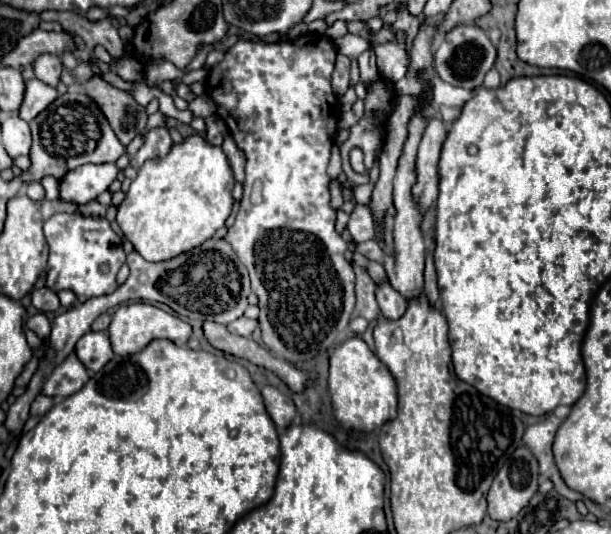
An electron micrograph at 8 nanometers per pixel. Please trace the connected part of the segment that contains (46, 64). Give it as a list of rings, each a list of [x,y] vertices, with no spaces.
[[[43,54],[35,60],[35,76],[49,84],[49,86],[57,86],[61,82],[61,70],[63,70],[63,64],[61,64],[61,58],[59,56],[53,56],[53,54]]]

